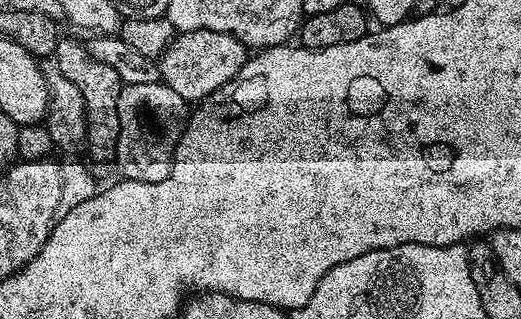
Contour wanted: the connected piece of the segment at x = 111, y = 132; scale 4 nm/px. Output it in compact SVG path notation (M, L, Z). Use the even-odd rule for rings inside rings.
M62 36L58 40L55 60L59 71L63 71L63 75L67 75L67 79L71 79L71 83L75 83L75 87L79 87L79 92L83 94L87 115L84 148L89 149L94 162L112 162L120 133L117 108L123 84L119 75L114 68L93 58L86 46L81 41L77 42L73 37Z

